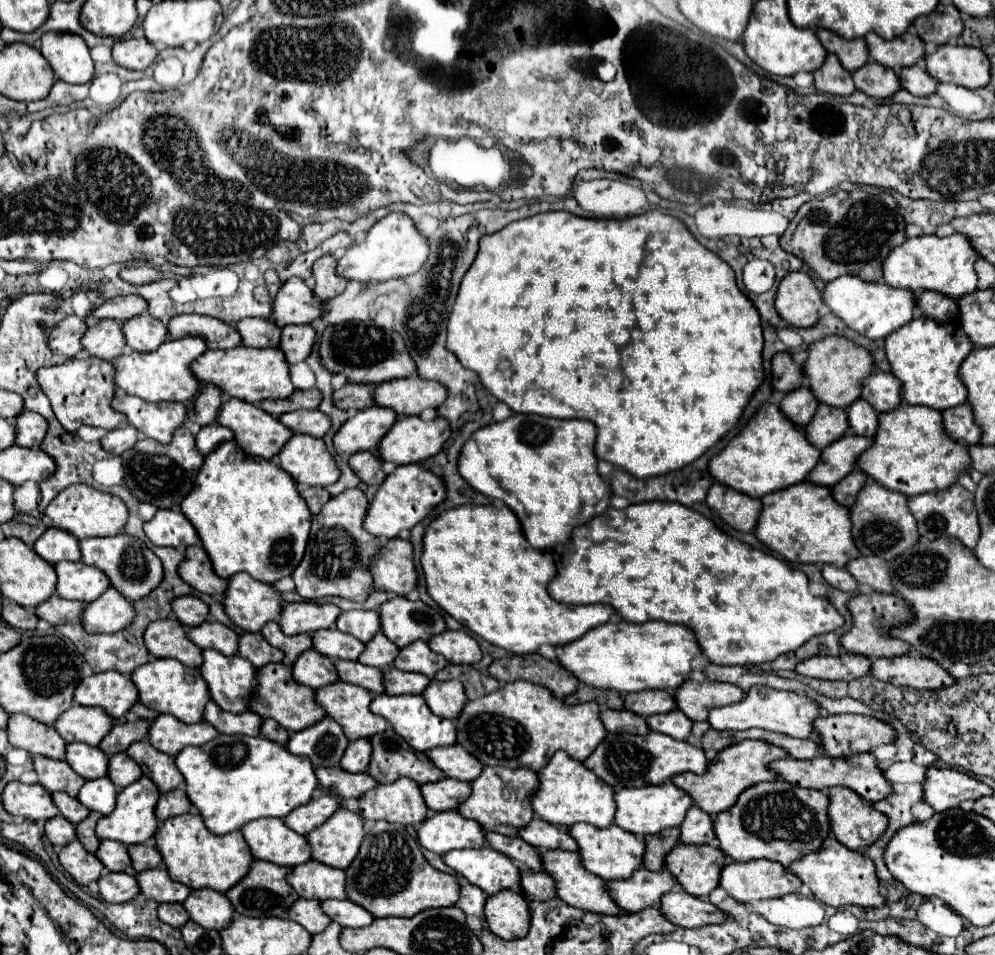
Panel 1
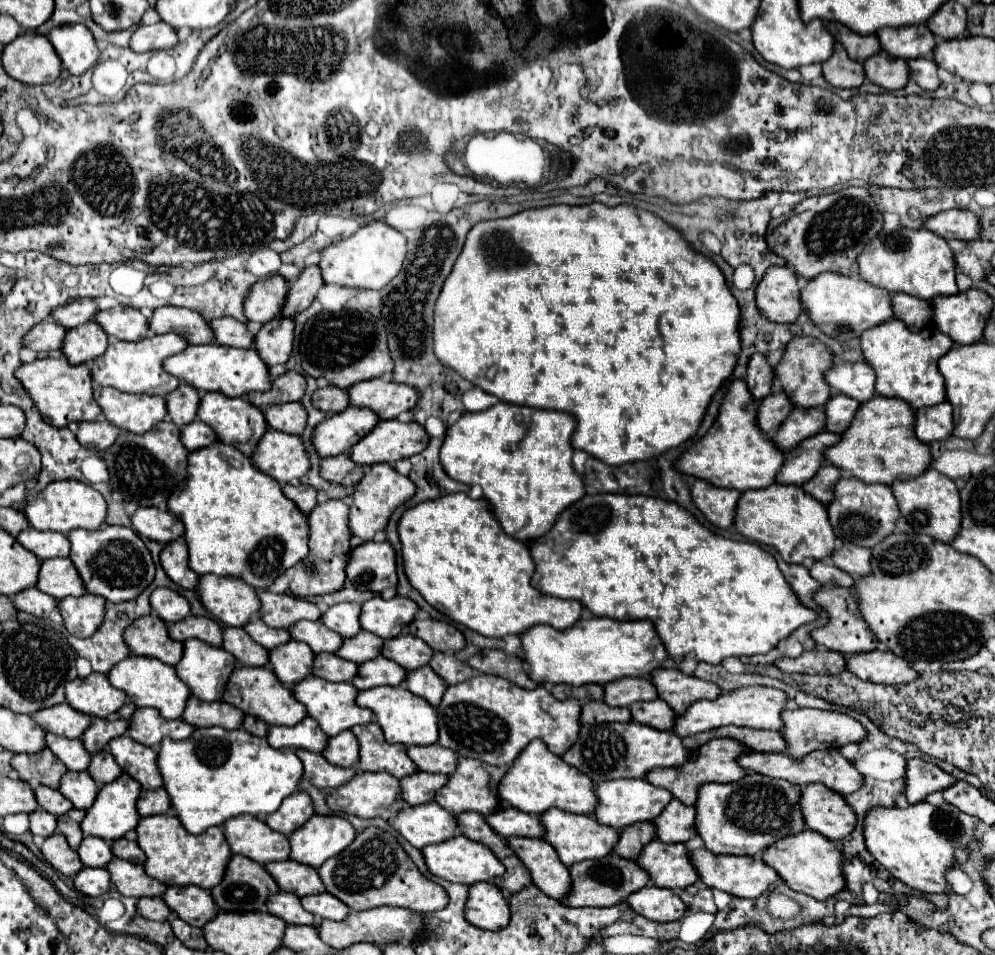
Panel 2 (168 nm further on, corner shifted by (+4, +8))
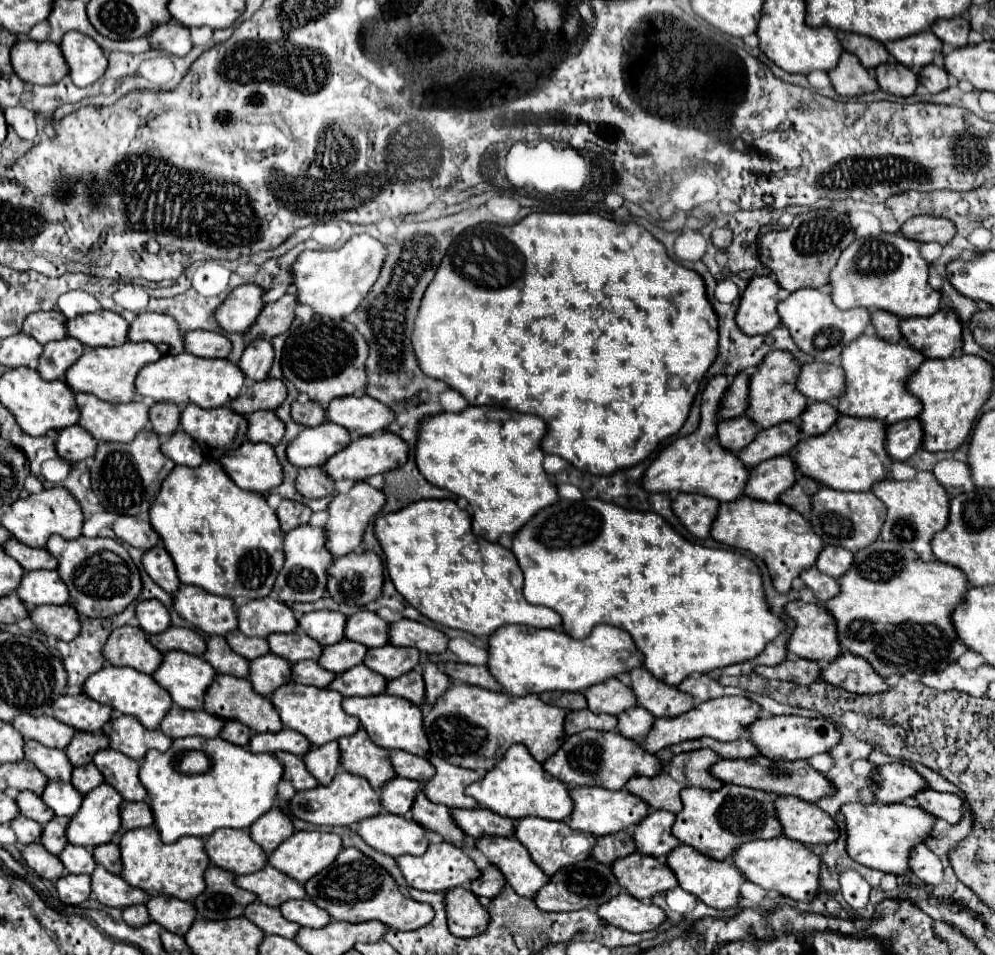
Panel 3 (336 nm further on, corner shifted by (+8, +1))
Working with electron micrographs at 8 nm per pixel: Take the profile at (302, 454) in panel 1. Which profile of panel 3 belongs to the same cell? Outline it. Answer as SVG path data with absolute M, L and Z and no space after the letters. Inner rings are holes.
M243 443L235 455L221 459L229 477L243 489L255 493L269 493L283 483L283 467L269 443Z

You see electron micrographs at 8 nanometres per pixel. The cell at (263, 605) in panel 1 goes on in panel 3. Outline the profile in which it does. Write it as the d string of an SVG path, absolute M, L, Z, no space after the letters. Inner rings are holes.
M181 585L175 595L177 613L207 635L227 635L237 629L237 609L233 599L213 595L201 587Z

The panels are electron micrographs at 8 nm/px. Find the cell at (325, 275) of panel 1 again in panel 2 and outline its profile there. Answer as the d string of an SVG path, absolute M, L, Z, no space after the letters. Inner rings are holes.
M309 266L301 272L301 276L289 286L289 292L285 296L281 316L295 316L311 306L311 302L317 296L317 290L323 286L321 270L319 266Z

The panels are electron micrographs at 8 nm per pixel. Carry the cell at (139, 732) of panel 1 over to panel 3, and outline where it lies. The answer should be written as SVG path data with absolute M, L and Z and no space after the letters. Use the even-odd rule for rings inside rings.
M75 731L73 739L67 747L67 755L69 755L69 761L73 763L73 767L81 767L81 765L89 763L99 749L107 749L107 747L109 747L109 737L105 733Z

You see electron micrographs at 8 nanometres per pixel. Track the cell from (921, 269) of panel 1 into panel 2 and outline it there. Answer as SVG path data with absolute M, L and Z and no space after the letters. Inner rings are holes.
M899 228L891 234L879 232L857 256L857 266L859 266L859 276L877 286L885 288L887 292L905 292L909 296L921 298L931 302L937 296L949 296L957 294L957 284L955 284L955 260L953 260L953 250L947 246L947 242L929 232L927 228L921 228L919 232L913 232L909 228Z

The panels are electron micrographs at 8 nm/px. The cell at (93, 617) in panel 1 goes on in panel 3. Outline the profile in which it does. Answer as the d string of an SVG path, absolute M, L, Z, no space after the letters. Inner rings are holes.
M69 605L35 607L29 617L43 629L43 633L55 635L63 641L73 641L81 631L81 615Z

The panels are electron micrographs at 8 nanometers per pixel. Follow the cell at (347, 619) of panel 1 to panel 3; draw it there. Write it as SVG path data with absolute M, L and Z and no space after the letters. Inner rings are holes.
M311 611L299 619L299 627L321 645L333 645L345 639L347 617L339 611Z

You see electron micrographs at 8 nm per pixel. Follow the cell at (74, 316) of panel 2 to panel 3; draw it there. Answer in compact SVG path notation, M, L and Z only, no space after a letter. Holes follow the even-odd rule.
M39 311L31 313L23 323L23 333L31 335L39 343L65 339L67 337L67 319L59 311Z

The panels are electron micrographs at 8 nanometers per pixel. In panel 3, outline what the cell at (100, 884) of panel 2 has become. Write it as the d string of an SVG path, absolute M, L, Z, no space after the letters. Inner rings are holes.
M65 875L57 881L59 899L67 905L79 905L91 895L91 875Z

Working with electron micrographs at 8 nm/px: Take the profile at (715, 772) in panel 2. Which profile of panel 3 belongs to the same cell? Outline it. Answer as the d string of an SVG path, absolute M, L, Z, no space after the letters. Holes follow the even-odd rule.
M697 749L697 751L691 751L691 753L681 753L681 755L675 755L669 763L665 763L663 771L657 777L633 777L633 779L629 779L625 789L629 793L645 799L651 809L665 809L665 811L671 811L671 813L677 815L683 809L683 803L681 803L681 797L679 797L681 789L685 789L685 787L719 789L719 787L725 785L723 781L719 781L717 777L711 775L711 767L719 759L721 757L711 749Z

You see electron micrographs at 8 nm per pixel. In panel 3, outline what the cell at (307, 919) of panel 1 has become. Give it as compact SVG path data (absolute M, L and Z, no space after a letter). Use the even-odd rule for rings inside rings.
M251 903L245 909L245 917L251 919L257 927L261 927L261 931L265 931L265 935L281 935L287 939L295 939L297 931L301 929L297 923L287 921L279 907L271 907L265 903Z

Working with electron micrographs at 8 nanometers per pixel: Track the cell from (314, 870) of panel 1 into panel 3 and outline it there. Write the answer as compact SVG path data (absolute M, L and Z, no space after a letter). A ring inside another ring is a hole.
M271 865L251 875L239 875L235 883L247 891L253 891L261 903L271 905L271 907L279 907L291 899L307 897L303 883L273 869Z

